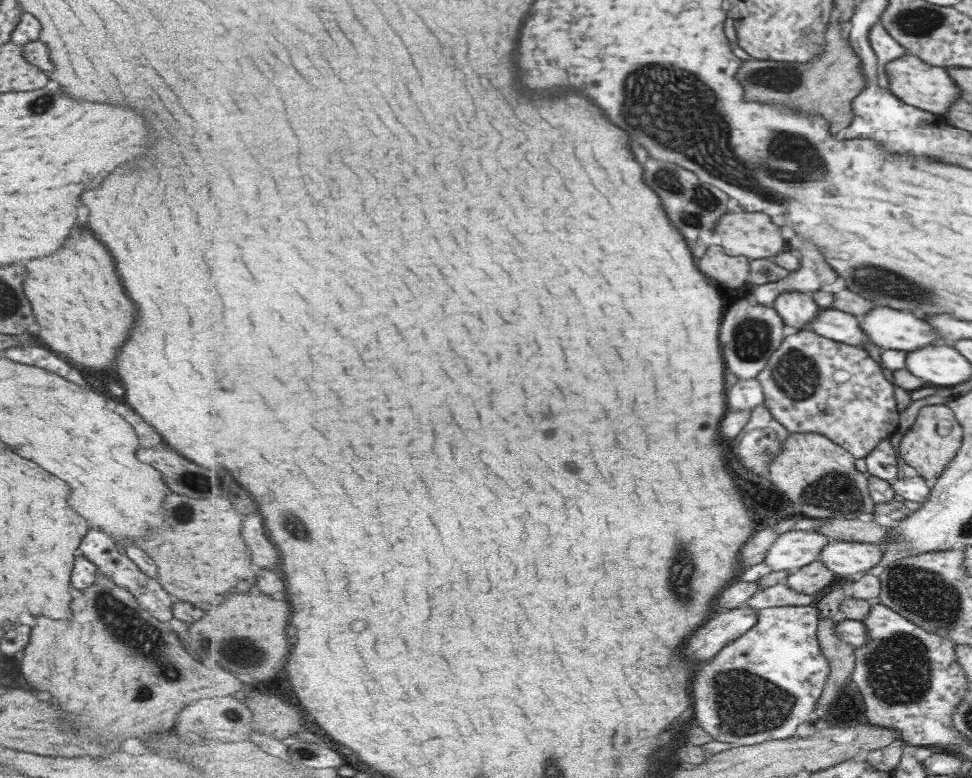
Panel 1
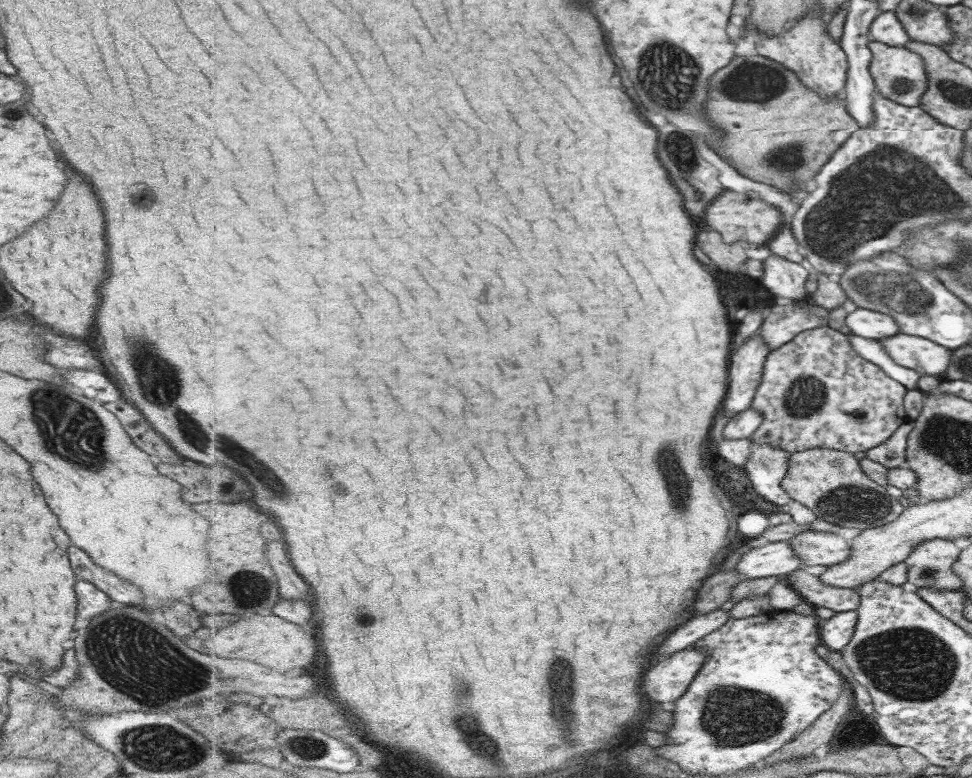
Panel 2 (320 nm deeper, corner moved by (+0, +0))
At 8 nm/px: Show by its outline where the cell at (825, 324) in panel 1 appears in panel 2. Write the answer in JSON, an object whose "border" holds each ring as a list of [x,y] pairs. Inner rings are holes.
{"border":[[[797,304],[774,305],[761,326],[760,334],[773,351],[785,346],[806,330],[824,327],[827,319],[817,316],[810,308],[802,308]]]}

